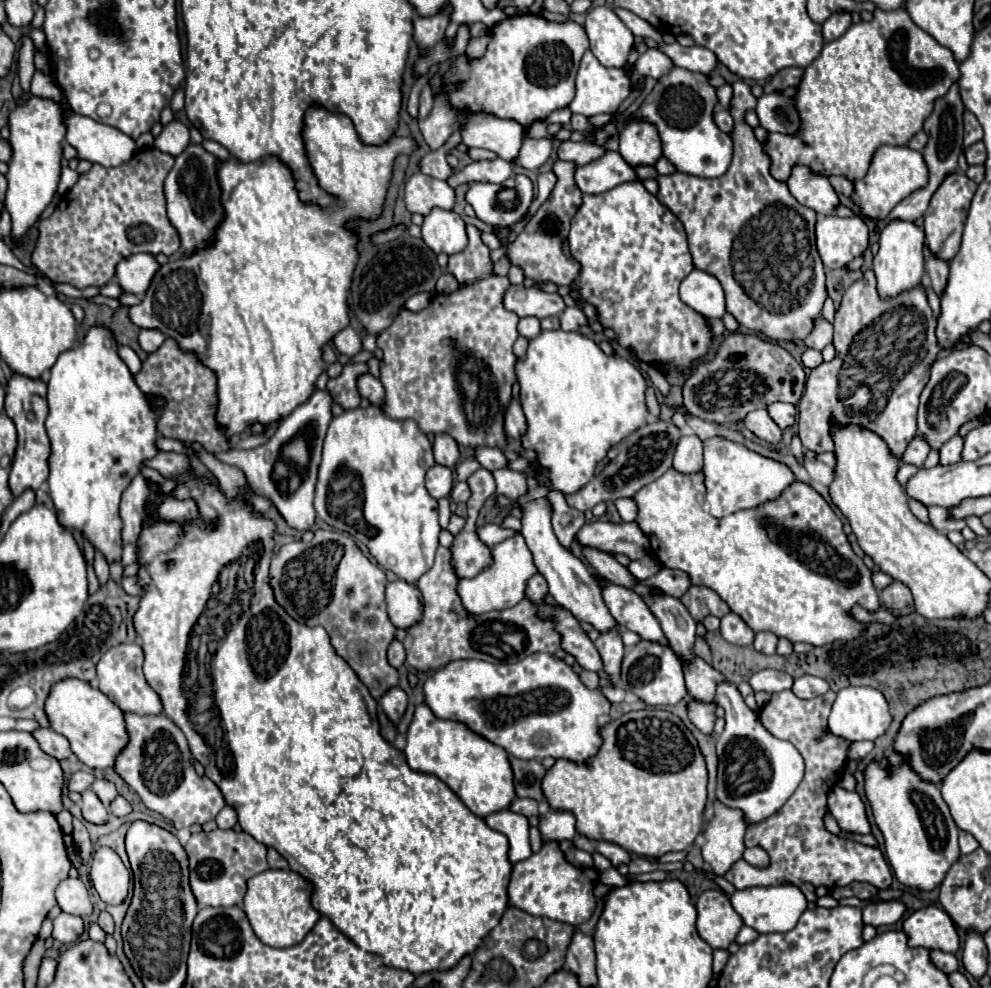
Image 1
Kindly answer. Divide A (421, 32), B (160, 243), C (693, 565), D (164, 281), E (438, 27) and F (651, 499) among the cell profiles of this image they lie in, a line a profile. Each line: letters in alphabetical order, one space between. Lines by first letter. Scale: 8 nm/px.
A E
B
C F
D

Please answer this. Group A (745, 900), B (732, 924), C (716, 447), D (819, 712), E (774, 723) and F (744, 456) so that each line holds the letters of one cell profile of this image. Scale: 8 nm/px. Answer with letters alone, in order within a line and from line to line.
A
B
C F
D E

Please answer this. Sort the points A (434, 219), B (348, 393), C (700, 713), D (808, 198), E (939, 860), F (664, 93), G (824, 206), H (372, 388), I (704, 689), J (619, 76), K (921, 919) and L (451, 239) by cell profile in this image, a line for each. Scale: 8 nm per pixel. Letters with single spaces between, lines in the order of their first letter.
A L
B
C
D G
E
F
H
I
J
K

